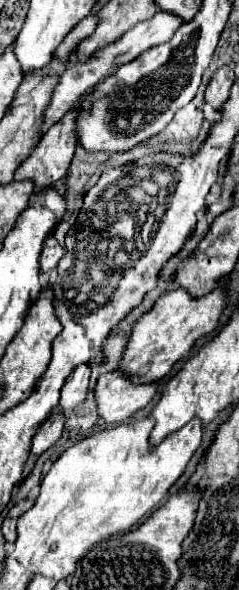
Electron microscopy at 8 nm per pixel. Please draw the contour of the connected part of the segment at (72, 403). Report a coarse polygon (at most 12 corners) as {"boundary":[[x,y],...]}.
{"boundary":[[89,364],[69,374],[61,388],[59,408],[65,416],[85,400]]}

